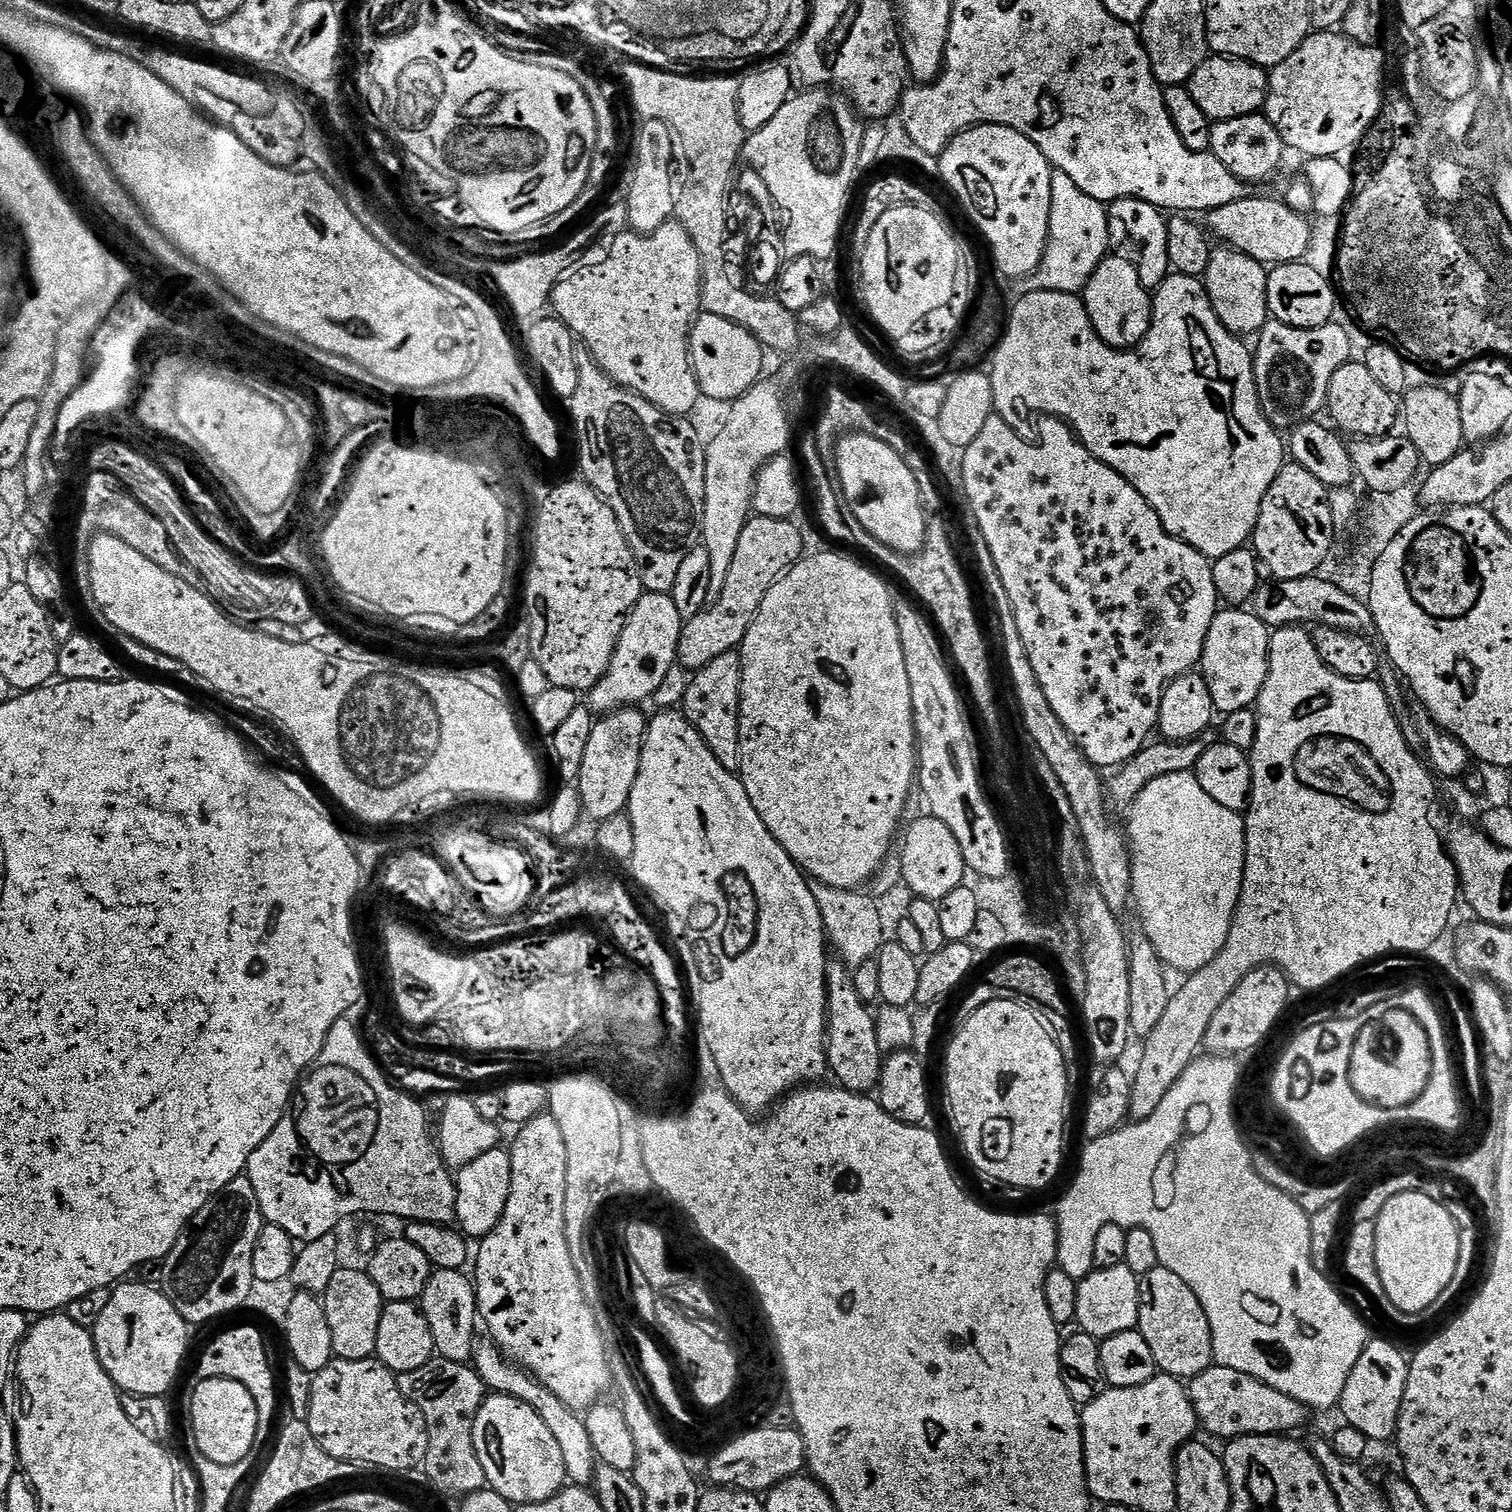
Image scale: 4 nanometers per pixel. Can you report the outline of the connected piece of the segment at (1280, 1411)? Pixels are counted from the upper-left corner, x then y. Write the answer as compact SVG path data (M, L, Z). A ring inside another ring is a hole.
M1207 1368L1187 1381L1186 1391L1196 1411L1199 1427L1212 1436L1221 1436L1224 1442L1237 1440L1239 1436L1296 1434L1310 1416L1310 1409L1290 1398L1290 1394L1282 1394L1282 1390L1274 1390L1274 1386L1266 1386L1266 1382L1250 1378L1250 1374L1229 1368Z

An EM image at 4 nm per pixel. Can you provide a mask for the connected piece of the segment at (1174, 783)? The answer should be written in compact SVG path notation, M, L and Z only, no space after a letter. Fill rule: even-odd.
M1175 772L1154 778L1138 794L1130 809L1126 835L1132 854L1132 895L1144 919L1143 935L1158 950L1169 969L1197 972L1222 950L1230 934L1244 877L1244 816L1214 802L1192 772Z

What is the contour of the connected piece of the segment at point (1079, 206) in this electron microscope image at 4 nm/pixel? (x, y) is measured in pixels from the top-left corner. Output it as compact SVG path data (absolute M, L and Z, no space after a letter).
M1053 171L1050 178L1050 212L1052 231L1050 243L1034 273L1035 287L1041 292L1083 293L1088 279L1109 255L1108 209L1090 194L1078 190L1067 174Z

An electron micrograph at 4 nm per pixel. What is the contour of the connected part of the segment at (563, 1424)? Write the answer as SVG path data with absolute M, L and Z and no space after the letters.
M484 1338L477 1343L474 1353L474 1367L482 1378L485 1389L502 1396L513 1396L530 1406L546 1422L550 1434L554 1434L558 1447L562 1449L562 1462L566 1462L568 1480L576 1486L588 1486L593 1483L597 1466L596 1451L590 1443L590 1434L586 1430L581 1413L577 1409L566 1406L558 1394L554 1394L542 1382L538 1382L528 1372L513 1366L502 1355L491 1339Z

